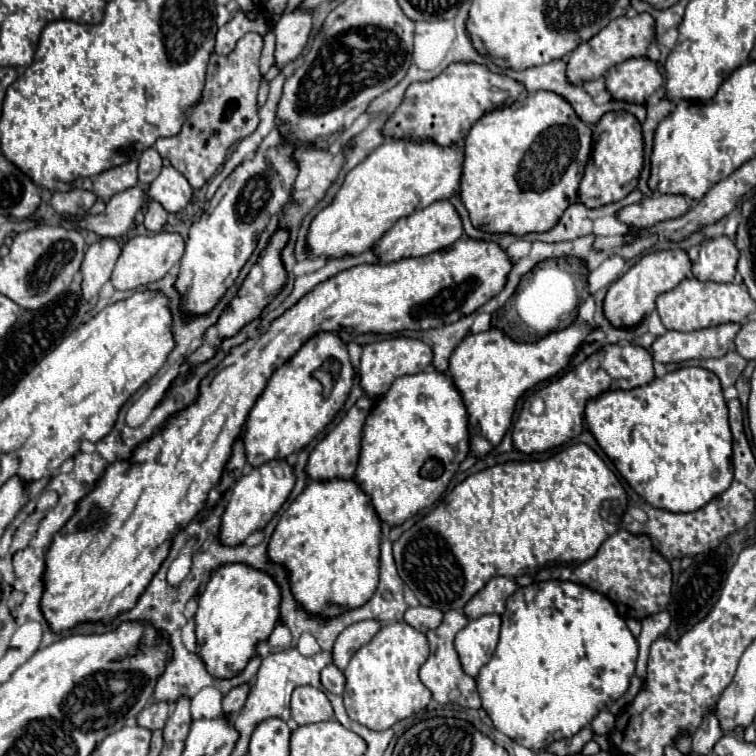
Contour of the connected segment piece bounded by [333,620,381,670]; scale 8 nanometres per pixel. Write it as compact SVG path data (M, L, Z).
M365 620L365 622L357 622L351 624L349 628L345 628L335 642L333 648L333 662L339 670L345 670L347 662L351 660L351 656L367 642L371 642L371 638L379 632L381 624L377 620Z

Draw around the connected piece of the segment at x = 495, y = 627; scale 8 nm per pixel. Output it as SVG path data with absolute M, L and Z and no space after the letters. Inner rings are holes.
M485 614L481 618L469 620L469 624L457 634L455 650L463 664L463 670L469 676L477 676L479 668L485 666L499 642L501 630L501 616Z

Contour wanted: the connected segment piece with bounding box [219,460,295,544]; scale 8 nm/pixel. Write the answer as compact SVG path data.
M271 460L259 468L253 468L247 476L243 476L233 488L231 500L221 516L219 536L223 536L223 544L243 544L249 534L263 530L291 494L293 484L295 476L285 460Z

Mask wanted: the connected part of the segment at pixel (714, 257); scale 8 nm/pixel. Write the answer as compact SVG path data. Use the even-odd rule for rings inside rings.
M727 236L711 238L699 250L697 262L693 262L693 276L701 282L733 282L737 268L737 248Z

